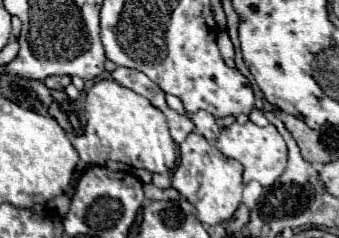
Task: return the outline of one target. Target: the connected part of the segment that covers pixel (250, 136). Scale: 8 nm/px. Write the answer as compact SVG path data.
M247 121L245 125L233 123L231 127L227 127L227 129L221 131L221 137L217 139L215 145L217 145L217 149L223 155L233 157L235 161L239 161L243 165L243 183L257 181L263 187L269 187L269 185L273 185L279 179L279 175L283 173L285 163L287 163L285 141L283 141L283 137L279 135L279 131L273 125L257 127L251 121Z

